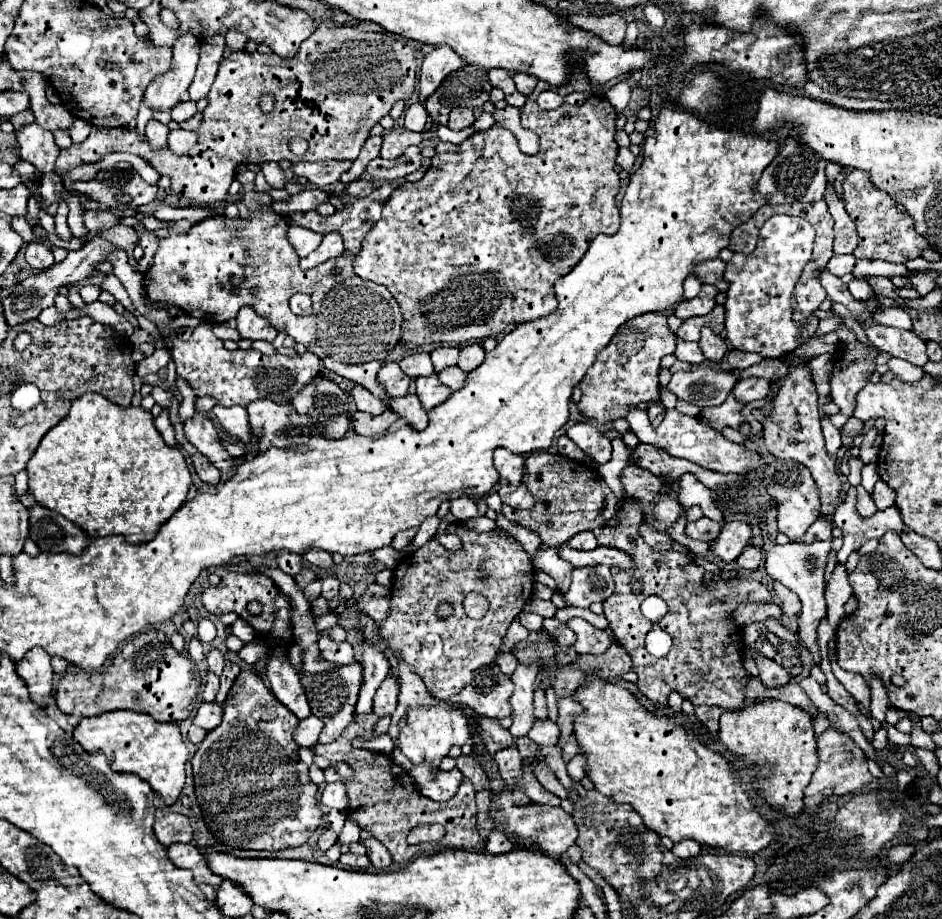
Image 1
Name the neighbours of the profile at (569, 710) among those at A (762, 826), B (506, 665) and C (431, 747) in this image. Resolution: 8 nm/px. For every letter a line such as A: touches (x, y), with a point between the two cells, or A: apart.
A: touches (576, 715)
B: apart
C: apart

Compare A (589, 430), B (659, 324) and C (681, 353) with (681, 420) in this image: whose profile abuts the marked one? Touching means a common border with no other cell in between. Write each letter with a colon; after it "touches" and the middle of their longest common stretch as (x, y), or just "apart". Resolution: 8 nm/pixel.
A: apart
B: touches (636, 408)
C: apart

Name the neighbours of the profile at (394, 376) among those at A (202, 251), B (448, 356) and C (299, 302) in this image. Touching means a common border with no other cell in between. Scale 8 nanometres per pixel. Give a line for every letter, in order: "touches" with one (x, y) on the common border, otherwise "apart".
A: touches (381, 384)
B: apart
C: apart

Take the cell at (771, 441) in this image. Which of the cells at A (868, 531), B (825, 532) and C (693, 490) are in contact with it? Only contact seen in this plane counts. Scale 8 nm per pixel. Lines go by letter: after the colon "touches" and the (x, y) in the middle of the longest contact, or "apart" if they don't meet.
A: touches (839, 506)
B: touches (826, 518)
C: apart

